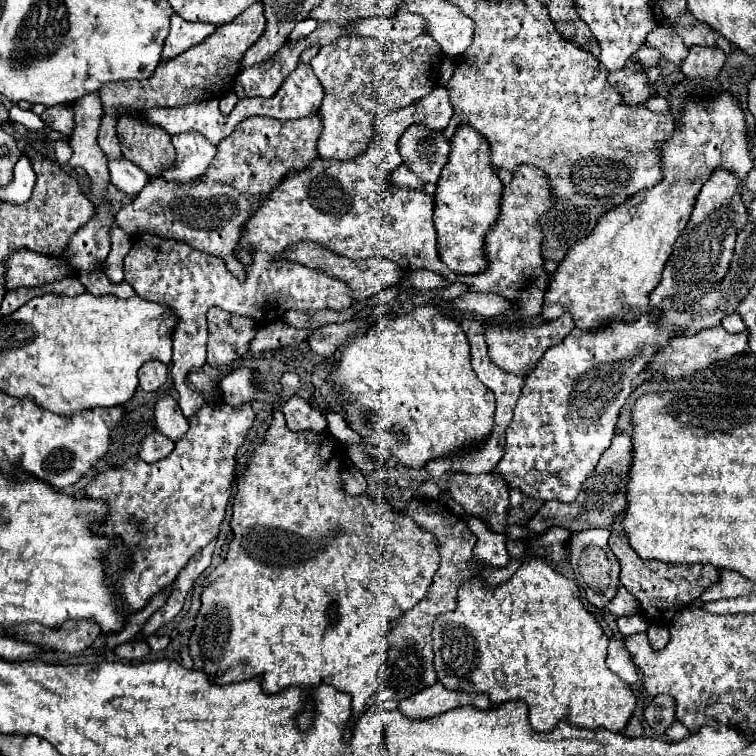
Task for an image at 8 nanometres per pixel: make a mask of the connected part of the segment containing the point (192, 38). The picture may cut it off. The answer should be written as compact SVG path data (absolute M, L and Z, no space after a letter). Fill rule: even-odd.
M178 14L172 16L172 28L170 28L170 36L166 38L164 44L164 52L162 52L162 60L172 60L178 54L186 52L188 48L200 44L206 36L210 36L210 32L214 32L216 28L210 24L188 24L186 20L178 18Z

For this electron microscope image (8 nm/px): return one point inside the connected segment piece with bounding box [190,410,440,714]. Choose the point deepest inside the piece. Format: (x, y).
(314, 578)

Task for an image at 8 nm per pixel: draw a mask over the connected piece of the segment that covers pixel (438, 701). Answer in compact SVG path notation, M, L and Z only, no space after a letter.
M434 684L424 688L422 692L406 698L400 702L400 712L408 718L432 718L436 714L448 712L452 708L462 708L462 706L476 706L480 710L492 708L490 700L486 694L468 694L468 692L456 692L448 690L442 684Z

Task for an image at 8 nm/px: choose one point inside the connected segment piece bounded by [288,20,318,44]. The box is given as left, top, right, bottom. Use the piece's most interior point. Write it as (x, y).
(306, 27)

